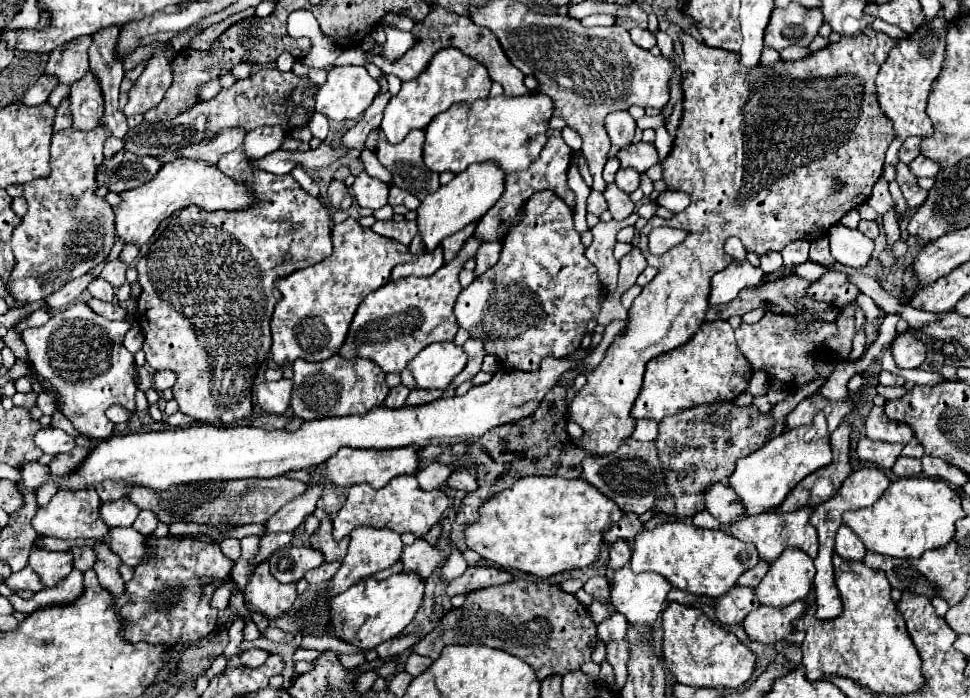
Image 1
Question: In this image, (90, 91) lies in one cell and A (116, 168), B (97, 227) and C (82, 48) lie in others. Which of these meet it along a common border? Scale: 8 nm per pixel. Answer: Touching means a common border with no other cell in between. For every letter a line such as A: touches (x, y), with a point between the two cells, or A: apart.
A: apart
B: touches (85, 131)
C: touches (79, 79)

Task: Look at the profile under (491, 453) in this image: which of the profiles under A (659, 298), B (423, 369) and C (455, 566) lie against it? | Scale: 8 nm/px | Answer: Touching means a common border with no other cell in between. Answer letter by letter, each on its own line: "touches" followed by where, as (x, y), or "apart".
A: touches (579, 448)
B: apart
C: touches (457, 551)

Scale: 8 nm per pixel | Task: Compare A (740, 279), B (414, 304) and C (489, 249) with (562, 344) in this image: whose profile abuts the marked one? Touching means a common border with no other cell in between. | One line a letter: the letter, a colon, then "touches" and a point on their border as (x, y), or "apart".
A: apart
B: touches (453, 309)
C: touches (495, 263)

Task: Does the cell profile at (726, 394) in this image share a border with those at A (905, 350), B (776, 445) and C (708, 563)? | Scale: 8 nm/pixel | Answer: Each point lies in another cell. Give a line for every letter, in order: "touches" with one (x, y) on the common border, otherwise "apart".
A: apart
B: apart
C: apart

